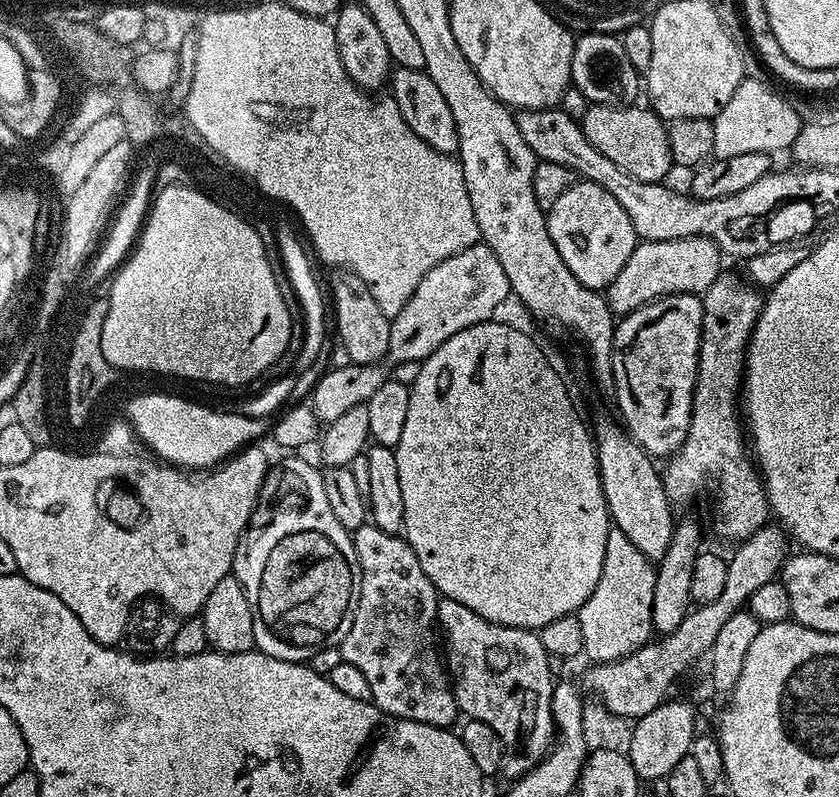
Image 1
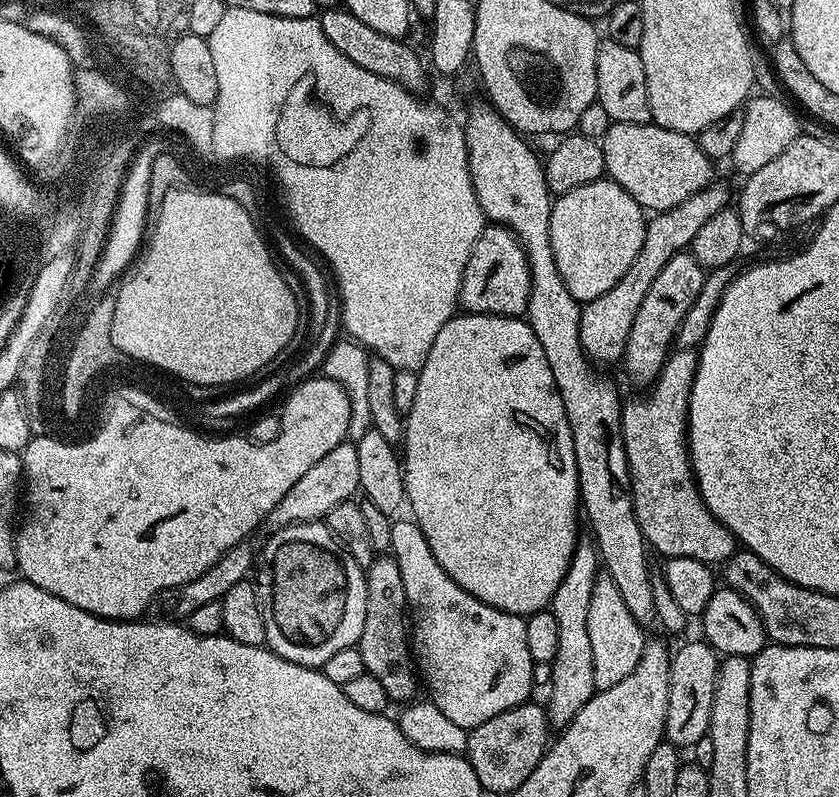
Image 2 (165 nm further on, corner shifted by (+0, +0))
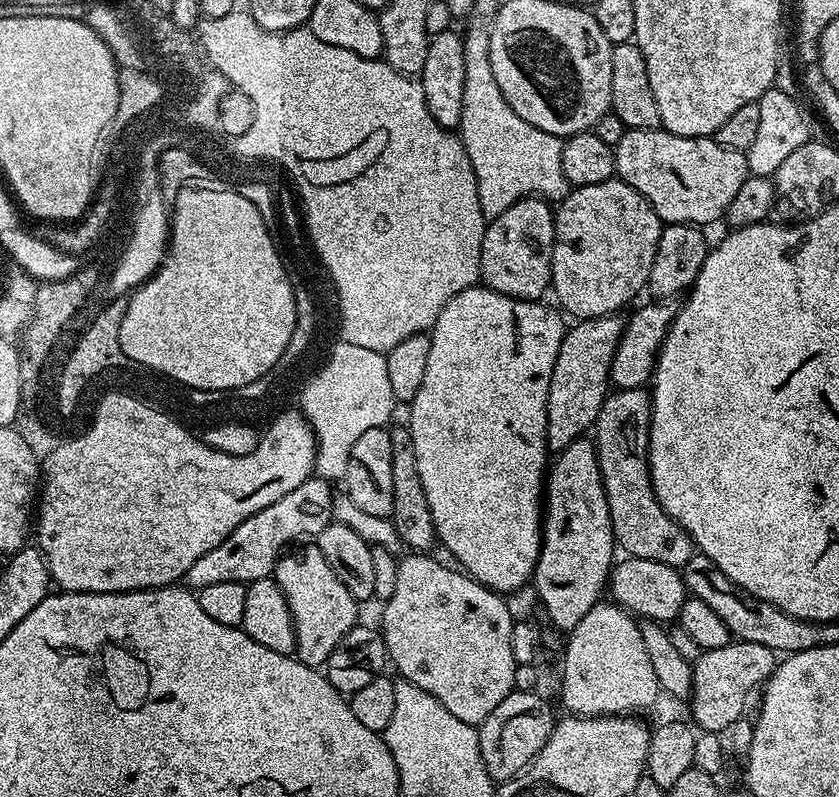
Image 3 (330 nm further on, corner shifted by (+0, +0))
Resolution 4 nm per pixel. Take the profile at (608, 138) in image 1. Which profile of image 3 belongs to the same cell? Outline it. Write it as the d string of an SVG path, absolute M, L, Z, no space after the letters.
M629 128L622 134L622 142L614 149L616 153L616 176L625 180L658 214L664 224L695 224L705 226L723 217L730 202L746 182L748 158L745 153L722 146L712 136L679 136L659 128Z

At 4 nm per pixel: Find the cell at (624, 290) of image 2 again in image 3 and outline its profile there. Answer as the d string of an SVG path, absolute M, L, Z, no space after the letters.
M620 314L576 320L565 331L548 391L548 450L559 454L570 442L581 439L593 427L598 410L610 391L609 376L615 350L622 338L625 317Z

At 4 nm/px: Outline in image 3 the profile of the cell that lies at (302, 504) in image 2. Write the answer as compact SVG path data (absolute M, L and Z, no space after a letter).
M309 478L302 482L302 486L290 490L290 494L278 498L274 506L258 510L258 514L246 518L225 540L218 542L214 550L209 550L202 554L202 558L196 559L194 566L186 570L183 583L189 589L199 590L206 586L215 586L218 582L238 582L247 586L258 578L272 576L277 560L289 545L303 541L300 540L303 536L315 538L326 525L333 523L332 488L333 485L325 479Z

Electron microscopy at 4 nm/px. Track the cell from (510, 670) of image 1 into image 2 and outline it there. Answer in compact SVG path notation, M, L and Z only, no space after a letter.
M400 519L392 520L389 549L402 574L410 617L410 655L423 687L428 687L427 699L465 730L525 703L531 697L534 669L526 646L525 617L498 610L462 590L438 566L416 521Z

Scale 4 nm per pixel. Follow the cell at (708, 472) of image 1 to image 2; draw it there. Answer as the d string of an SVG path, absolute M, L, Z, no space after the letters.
M679 348L671 353L668 361L662 366L662 370L652 381L648 392L645 396L636 396L632 401L625 403L620 409L622 414L622 442L626 446L626 462L630 470L630 478L632 479L632 501L634 502L634 514L638 518L638 526L644 535L644 542L648 545L653 553L661 552L661 557L671 558L681 556L682 558L698 558L698 562L709 566L723 565L725 560L729 560L732 553L737 551L738 541L732 532L718 518L714 518L714 514L710 514L710 510L706 506L706 502L700 497L700 489L696 486L696 478L692 474L692 460L688 456L688 407L690 406L690 390L692 383L696 377L696 365L698 356L691 348Z

